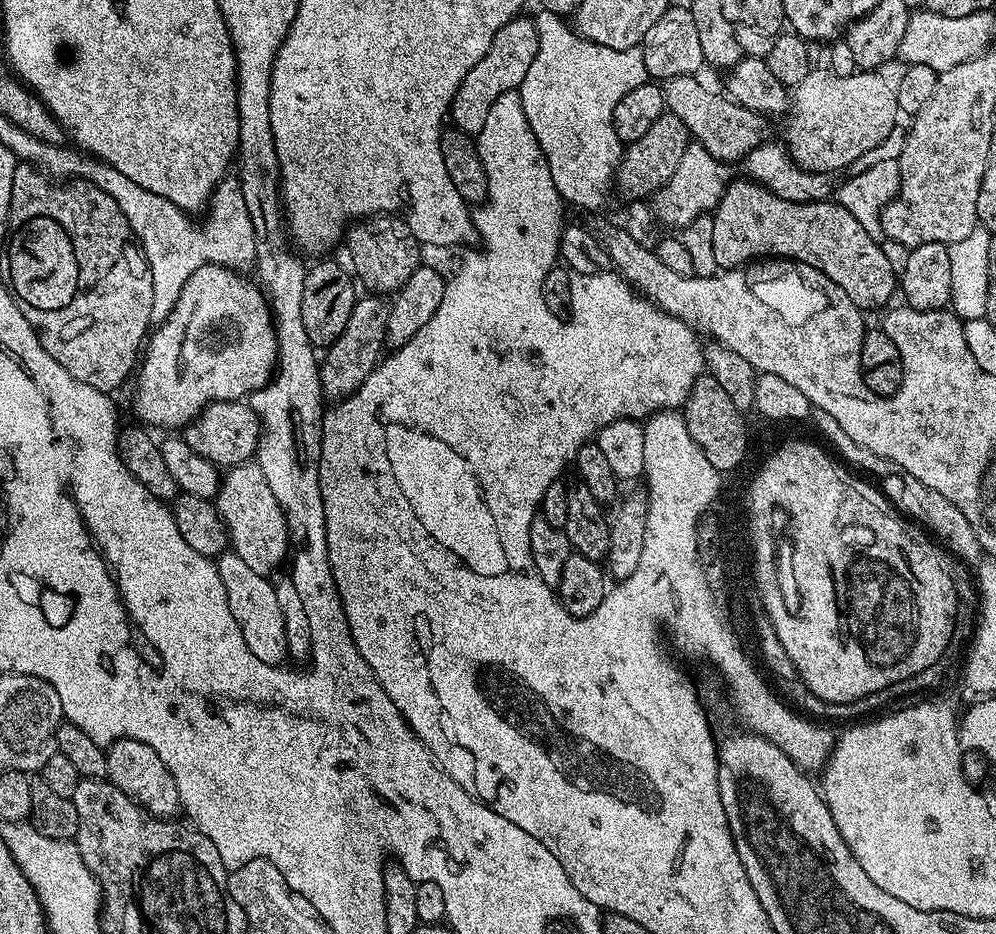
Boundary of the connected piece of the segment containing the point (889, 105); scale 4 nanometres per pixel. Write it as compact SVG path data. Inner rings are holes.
M816 66L806 74L806 78L802 78L802 82L795 84L790 96L790 107L783 121L785 124L782 140L792 161L799 168L825 174L837 174L843 168L844 171L851 169L853 162L862 158L862 154L874 150L874 146L894 130L898 125L896 116L901 115L896 101L896 90L891 79L888 81L880 75L884 74L876 70L858 70L852 76L839 76L827 67Z

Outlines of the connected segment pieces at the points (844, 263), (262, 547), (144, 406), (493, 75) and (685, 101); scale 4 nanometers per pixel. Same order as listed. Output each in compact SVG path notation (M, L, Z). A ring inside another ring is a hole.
M733 179L711 213L714 222L714 262L717 269L739 268L757 258L797 260L822 270L830 282L842 286L861 308L883 309L898 288L898 272L880 249L880 240L866 234L858 218L831 199L809 204L778 198L755 180Z
M249 462L236 464L223 473L220 489L217 490L214 503L220 521L228 529L231 551L242 558L257 574L271 577L272 571L290 556L290 537L288 534L288 517L278 506L266 474L262 474L259 464Z
M207 264L194 272L186 282L186 286L182 286L182 294L178 294L178 302L174 302L174 310L170 310L170 314L159 325L160 328L151 333L147 337L146 347L142 352L142 359L138 364L138 371L135 373L136 393L132 396L132 408L136 411L136 416L141 425L147 426L149 429L156 428L172 428L168 430L180 430L192 423L200 411L207 404L214 402L222 402L223 400L239 400L251 397L252 393L267 386L271 380L273 371L276 366L276 334L274 331L274 317L272 309L259 285L259 283L250 281L244 277L239 271L225 268L223 264Z
M517 18L506 22L494 34L494 42L490 42L490 50L486 50L486 58L462 78L462 86L452 99L450 120L462 132L475 134L482 130L486 123L486 114L490 114L490 106L502 98L502 94L517 91L526 78L526 70L530 70L530 62L534 62L534 54L538 54L538 30L535 19Z
M695 75L679 76L663 81L664 106L673 112L688 128L689 137L695 143L706 146L706 150L715 160L721 162L743 161L759 145L765 143L765 117L754 110L746 110L746 106L735 104L727 95L719 96L716 92L707 92L700 88Z

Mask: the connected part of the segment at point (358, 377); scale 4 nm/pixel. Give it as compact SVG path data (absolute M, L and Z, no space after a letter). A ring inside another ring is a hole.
M376 294L361 295L357 299L354 310L350 310L350 322L346 322L346 330L342 330L342 334L323 353L320 360L320 386L325 397L339 402L345 396L354 394L356 388L362 386L362 382L366 382L366 378L380 363L386 348L386 318L388 317L388 304L380 300L383 299Z

